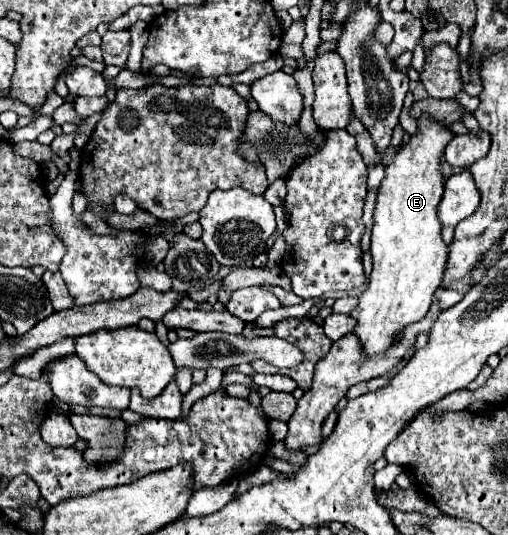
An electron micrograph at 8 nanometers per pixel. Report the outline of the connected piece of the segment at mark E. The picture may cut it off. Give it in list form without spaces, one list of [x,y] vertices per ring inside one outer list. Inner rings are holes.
[[[425,116],[419,120],[417,134],[399,148],[393,162],[385,168],[371,232],[373,270],[367,290],[359,296],[357,308],[349,314],[357,322],[351,334],[361,340],[363,354],[387,352],[407,326],[427,314],[433,294],[441,284],[449,248],[441,240],[441,224],[437,220],[437,204],[441,202],[445,184],[439,160],[451,138],[453,134],[443,124]]]

